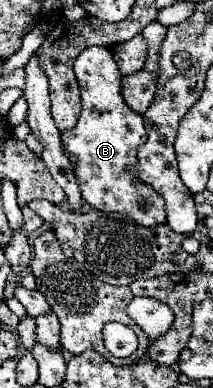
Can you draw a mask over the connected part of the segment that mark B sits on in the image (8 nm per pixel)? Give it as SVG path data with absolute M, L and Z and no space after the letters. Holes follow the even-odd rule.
M86 47L74 61L74 73L80 85L82 113L72 129L62 131L62 143L64 149L76 157L74 173L84 201L106 213L124 213L146 227L162 225L166 221L162 195L136 177L136 149L148 135L142 115L134 113L122 97L122 75L112 51L108 47ZM140 199L148 201L146 209L138 207Z

